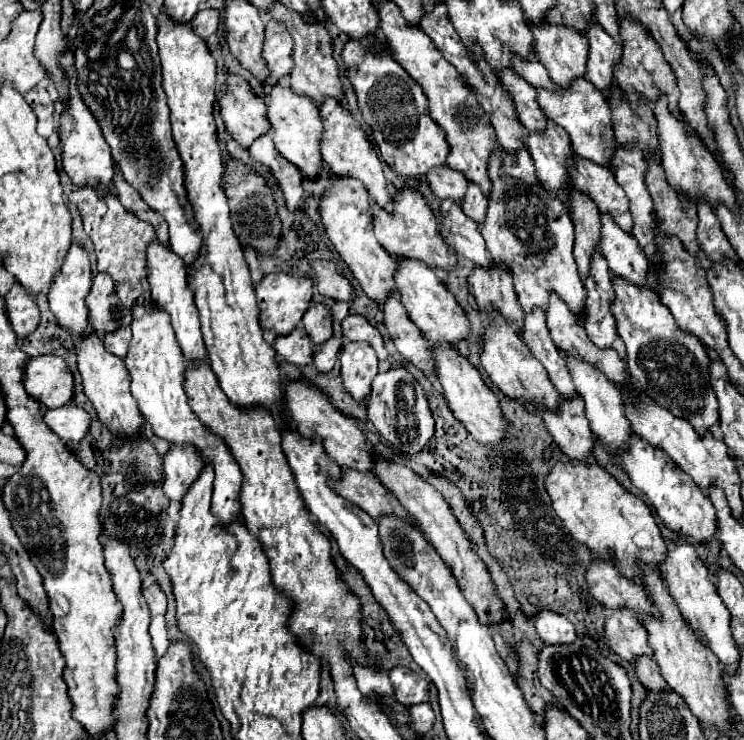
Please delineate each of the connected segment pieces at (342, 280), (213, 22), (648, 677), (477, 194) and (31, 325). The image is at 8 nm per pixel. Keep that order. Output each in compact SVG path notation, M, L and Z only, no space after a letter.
M315 261L313 269L317 273L317 289L323 297L335 301L355 301L355 287L347 277L343 277L335 263L331 261Z
M207 7L207 9L199 11L199 13L193 17L191 23L193 23L197 35L201 35L203 39L207 39L209 35L213 35L213 33L217 31L219 21L221 21L221 11Z
M641 657L637 659L635 663L635 673L637 673L637 679L653 693L667 693L669 691L669 685L665 683L665 679L661 677L659 673L659 665L649 659L649 657Z
M469 183L467 195L465 195L461 207L463 207L463 213L467 217L471 217L475 223L481 225L485 221L485 215L487 215L487 199L481 195L481 189L475 183Z
M15 283L11 287L11 291L7 293L5 301L7 301L9 321L11 321L13 331L17 333L17 337L23 339L23 337L31 335L37 329L39 321L41 321L39 305L35 301L35 295L31 295L19 283Z

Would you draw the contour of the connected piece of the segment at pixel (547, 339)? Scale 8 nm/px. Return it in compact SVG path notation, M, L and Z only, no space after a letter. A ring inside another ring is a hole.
M537 307L537 311L525 315L525 331L523 331L521 339L525 341L529 351L533 351L533 355L537 355L537 359L545 365L555 389L565 399L573 399L577 395L577 389L571 381L563 355L559 353L557 345L553 343L553 339L549 335L545 313L539 307Z

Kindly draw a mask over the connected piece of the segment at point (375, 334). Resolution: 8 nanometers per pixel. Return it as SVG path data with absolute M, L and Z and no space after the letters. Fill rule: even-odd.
M349 315L343 321L343 335L351 341L367 341L375 351L379 361L387 361L387 349L383 345L381 333L361 315Z

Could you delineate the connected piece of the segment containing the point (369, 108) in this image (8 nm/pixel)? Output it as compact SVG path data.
M351 39L343 49L343 61L347 77L355 87L363 119L373 129L383 161L397 171L401 179L425 179L433 167L447 165L449 143L441 127L429 117L425 93L407 71L389 57L385 47L361 47L361 43Z

